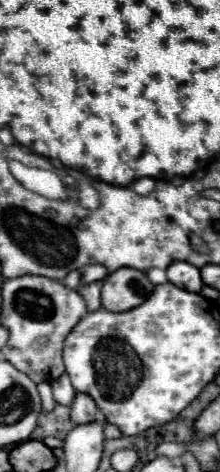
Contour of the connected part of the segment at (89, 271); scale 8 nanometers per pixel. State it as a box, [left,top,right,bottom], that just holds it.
[82,265,108,283]

